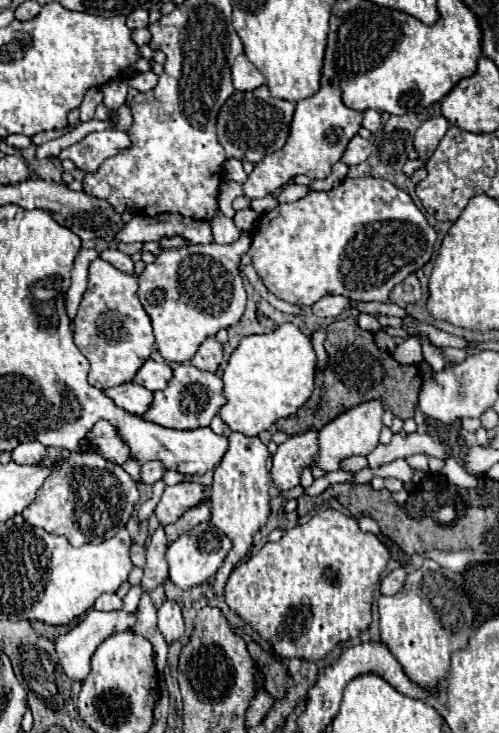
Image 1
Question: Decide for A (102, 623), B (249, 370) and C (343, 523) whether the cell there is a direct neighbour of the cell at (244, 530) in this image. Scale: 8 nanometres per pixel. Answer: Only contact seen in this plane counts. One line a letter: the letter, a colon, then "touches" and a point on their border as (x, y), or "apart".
A: apart
B: touches (242, 433)
C: touches (228, 576)

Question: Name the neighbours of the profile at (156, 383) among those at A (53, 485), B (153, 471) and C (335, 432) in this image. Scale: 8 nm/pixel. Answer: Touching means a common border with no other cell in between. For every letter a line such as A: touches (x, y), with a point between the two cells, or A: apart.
A: apart
B: apart
C: apart

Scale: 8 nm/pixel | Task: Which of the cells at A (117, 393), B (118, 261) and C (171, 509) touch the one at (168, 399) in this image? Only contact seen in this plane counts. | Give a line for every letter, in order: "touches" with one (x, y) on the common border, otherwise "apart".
A: touches (150, 404)
B: apart
C: apart

